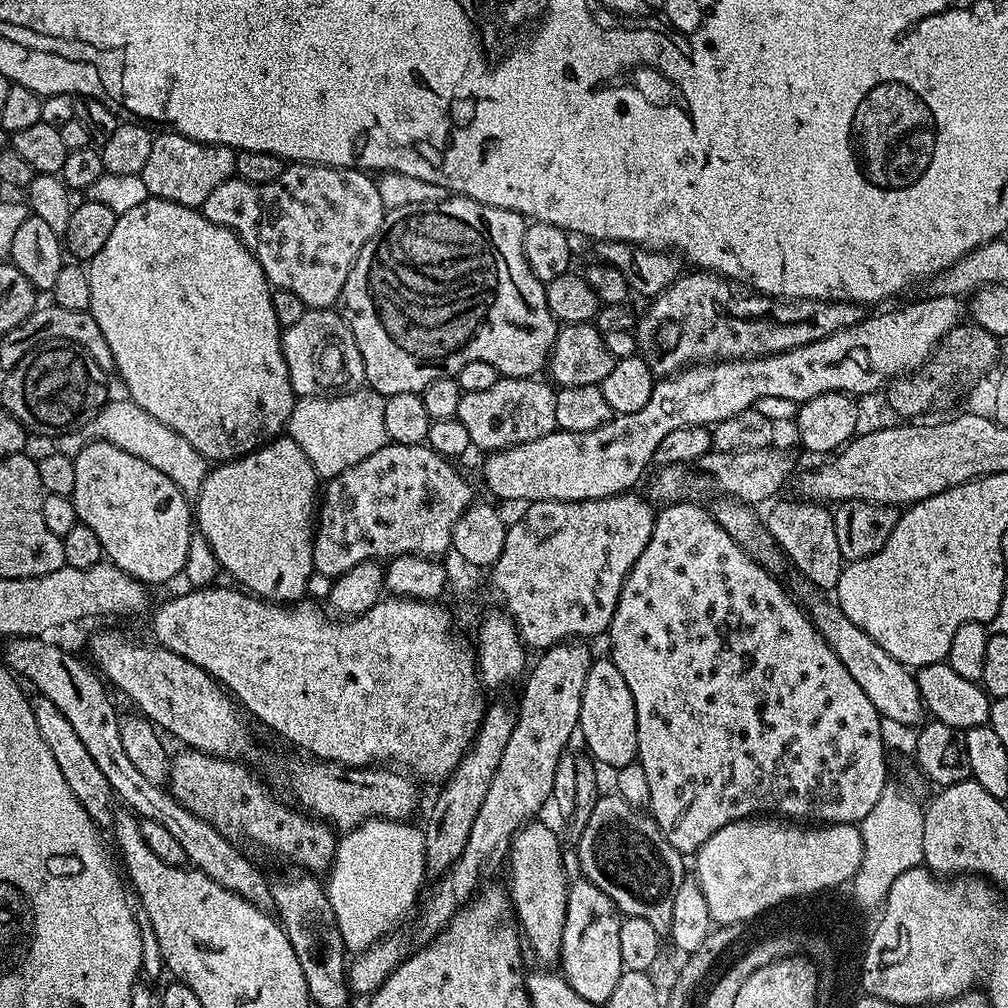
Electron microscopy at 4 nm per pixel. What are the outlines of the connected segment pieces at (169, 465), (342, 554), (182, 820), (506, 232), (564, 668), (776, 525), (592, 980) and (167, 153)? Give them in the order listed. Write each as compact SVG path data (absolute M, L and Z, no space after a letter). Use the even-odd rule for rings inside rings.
M127 398L109 399L103 408L99 408L94 415L89 416L73 432L59 433L55 440L55 451L73 458L92 440L110 442L118 446L118 450L126 450L126 454L134 454L134 458L142 458L142 462L150 462L150 466L162 470L162 474L166 474L166 478L170 478L170 482L177 484L185 494L199 493L200 487L204 484L206 475L204 456L198 454L198 450L194 450L194 446L190 446L190 442L186 442L182 434L162 426L158 418L146 414L142 406Z
M391 442L383 444L381 448L378 450L374 450L374 454L370 454L370 458L362 458L362 462L358 462L358 466L350 466L350 470L342 470L342 474L338 474L337 476L331 477L327 481L328 484L325 486L323 485L322 488L322 499L319 501L318 504L318 527L315 529L314 532L314 539L312 541L312 567L315 569L317 573L320 572L324 576L328 576L327 578L335 578L337 576L341 576L342 574L346 574L350 570L354 570L354 566L358 566L359 564L365 562L387 562L392 559L393 556L427 556L429 558L440 558L443 557L443 552L446 553L452 547L452 531L454 530L454 526L458 522L458 518L474 503L474 496L472 496L472 488L470 485L467 484L466 481L460 477L460 472L458 469L455 468L453 461L451 459L445 458L443 456L439 456L433 448L428 447L427 443L423 444L393 444Z
M13 636L5 639L3 667L11 670L17 677L36 684L35 691L50 698L50 702L54 702L54 706L58 706L58 710L66 714L66 719L70 726L74 726L74 731L85 744L90 758L94 758L98 770L102 770L106 782L110 782L115 799L119 803L121 800L125 809L131 810L140 820L159 822L181 844L182 850L186 850L188 864L202 874L214 878L218 886L226 886L226 890L246 898L246 902L254 906L271 909L272 887L270 880L260 873L259 866L250 857L243 856L233 841L214 830L210 822L186 810L186 806L175 800L167 787L150 782L150 778L144 777L130 763L126 749L122 747L121 713L112 704L110 690L105 681L93 667L87 663L84 665L74 653L67 652L48 640L51 639L39 636Z
M455 194L445 195L443 200L433 204L415 204L414 206L398 206L389 208L382 218L382 226L362 246L350 274L346 274L346 286L342 286L339 303L344 304L342 315L354 334L354 342L358 342L358 350L364 363L364 384L377 396L385 398L394 394L407 392L423 393L430 382L438 382L442 378L455 378L466 366L466 362L490 362L500 371L501 376L527 376L536 378L545 371L548 355L556 341L558 321L550 314L550 306L546 302L546 285L530 270L526 262L526 254L522 250L525 217L514 210L502 210L498 206L486 206L482 202L472 200L469 196Z
M573 638L559 644L553 644L539 653L540 661L531 665L526 679L523 681L524 693L520 696L516 725L510 734L510 742L506 742L506 750L502 750L502 762L498 762L498 770L494 774L494 782L490 782L490 790L486 790L486 798L478 809L478 818L474 818L474 826L470 830L470 838L466 838L466 850L454 861L451 868L439 877L440 880L432 888L428 901L424 904L424 913L416 920L416 936L419 943L425 945L431 942L440 932L444 931L450 918L459 908L469 904L476 893L489 883L488 880L496 871L501 871L502 865L508 859L508 850L517 832L529 823L547 805L552 798L554 786L554 769L558 762L569 751L568 743L572 735L577 735L580 726L580 711L582 710L582 690L586 686L586 674L590 670L594 653L587 648L587 643Z
M777 499L767 509L768 516L766 512L766 523L770 534L778 542L785 557L789 561L792 559L793 566L816 587L816 590L835 589L846 561L838 550L838 534L834 534L832 512L827 507L817 506L812 502L795 504L792 500L779 500Z
M577 879L568 889L568 901L566 902L566 926L562 930L562 950L560 951L559 967L569 986L582 998L594 1002L597 1006L607 1005L610 994L614 994L614 986L618 986L618 978L625 972L622 962L622 942L618 938L618 930L622 919L616 904L598 886L594 886L588 880Z
M171 130L157 135L150 146L150 159L140 172L149 197L178 202L187 208L199 209L222 182L236 176L237 149L221 144L203 144Z

